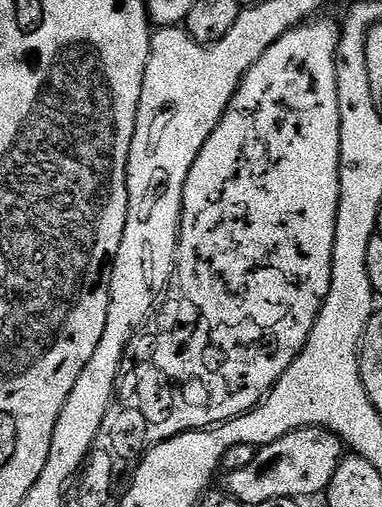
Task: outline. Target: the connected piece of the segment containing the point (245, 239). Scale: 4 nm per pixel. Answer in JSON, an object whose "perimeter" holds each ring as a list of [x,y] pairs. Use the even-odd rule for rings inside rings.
{"perimeter":[[[316,17],[307,23],[301,23],[299,27],[290,29],[282,37],[278,37],[278,41],[274,41],[274,45],[270,45],[270,49],[266,49],[266,53],[262,53],[262,57],[258,57],[258,61],[251,69],[244,74],[244,79],[240,82],[240,88],[234,93],[234,97],[230,101],[230,105],[226,109],[226,113],[222,117],[222,121],[218,121],[218,125],[214,129],[214,133],[210,133],[208,140],[202,145],[202,149],[198,153],[198,157],[194,161],[194,165],[190,169],[190,173],[186,177],[186,185],[184,186],[184,196],[182,197],[182,209],[180,210],[180,229],[176,241],[176,269],[174,272],[174,287],[180,290],[180,295],[188,303],[172,303],[169,307],[164,307],[160,312],[157,310],[155,314],[147,320],[146,326],[139,333],[132,336],[131,343],[124,350],[124,356],[120,362],[120,372],[116,374],[116,382],[114,384],[114,394],[112,402],[108,404],[104,420],[100,426],[100,432],[96,438],[95,444],[98,446],[89,452],[89,460],[87,468],[80,480],[86,484],[88,489],[95,488],[96,479],[104,479],[104,487],[110,491],[114,487],[114,459],[100,446],[115,449],[124,457],[140,457],[145,454],[147,448],[156,446],[157,443],[163,443],[166,439],[172,439],[175,435],[181,435],[186,431],[198,431],[217,426],[231,419],[238,418],[248,411],[255,409],[257,403],[272,390],[272,386],[282,377],[282,373],[286,373],[286,369],[290,369],[290,365],[302,353],[302,349],[306,345],[306,341],[310,337],[313,325],[320,315],[320,306],[326,301],[326,297],[330,293],[330,285],[332,284],[332,254],[334,253],[334,245],[336,244],[336,218],[338,217],[338,205],[340,204],[340,106],[338,105],[338,93],[336,92],[336,49],[340,45],[341,24],[336,23],[332,19],[320,19],[324,17]]]}

